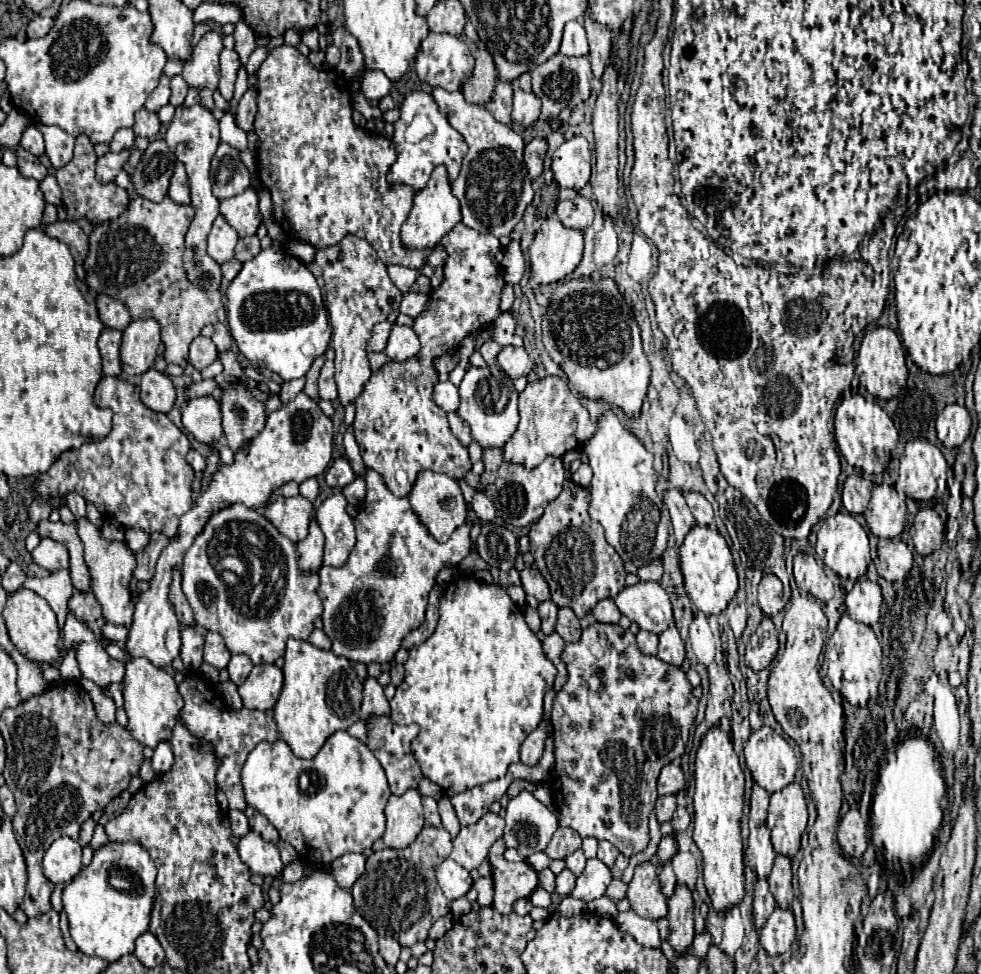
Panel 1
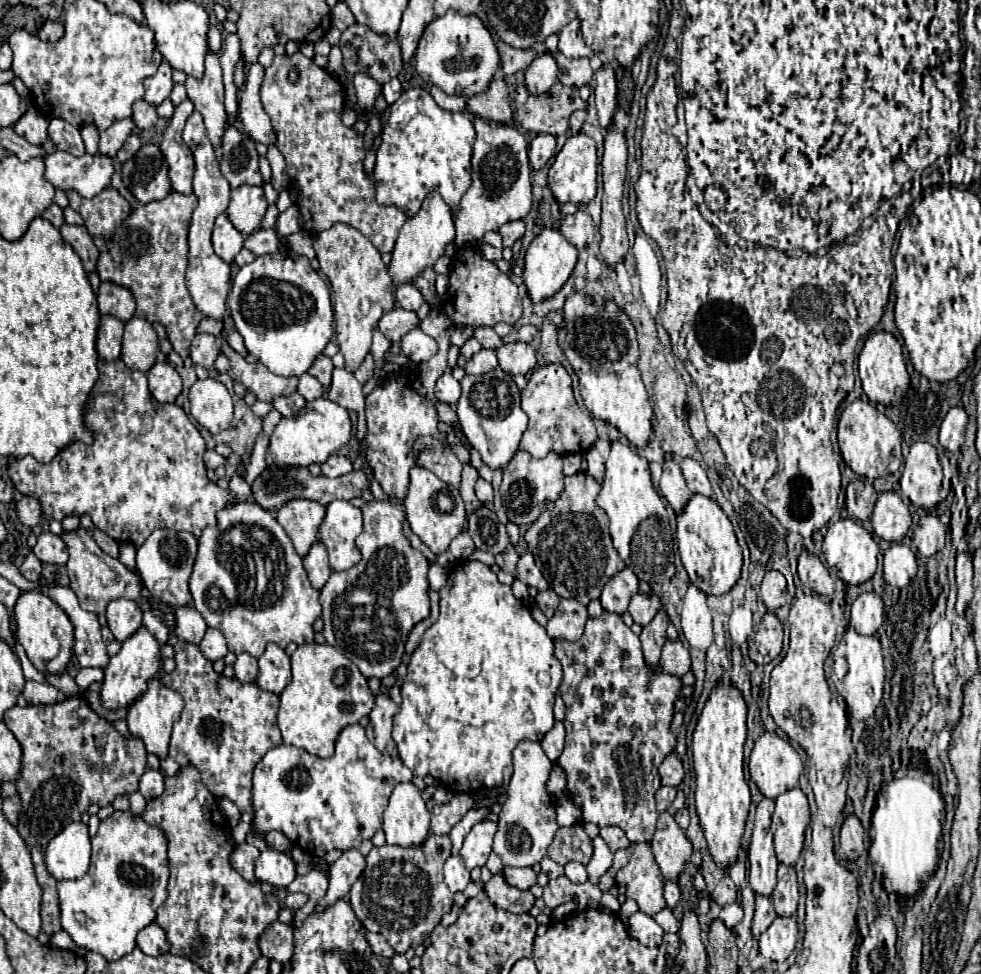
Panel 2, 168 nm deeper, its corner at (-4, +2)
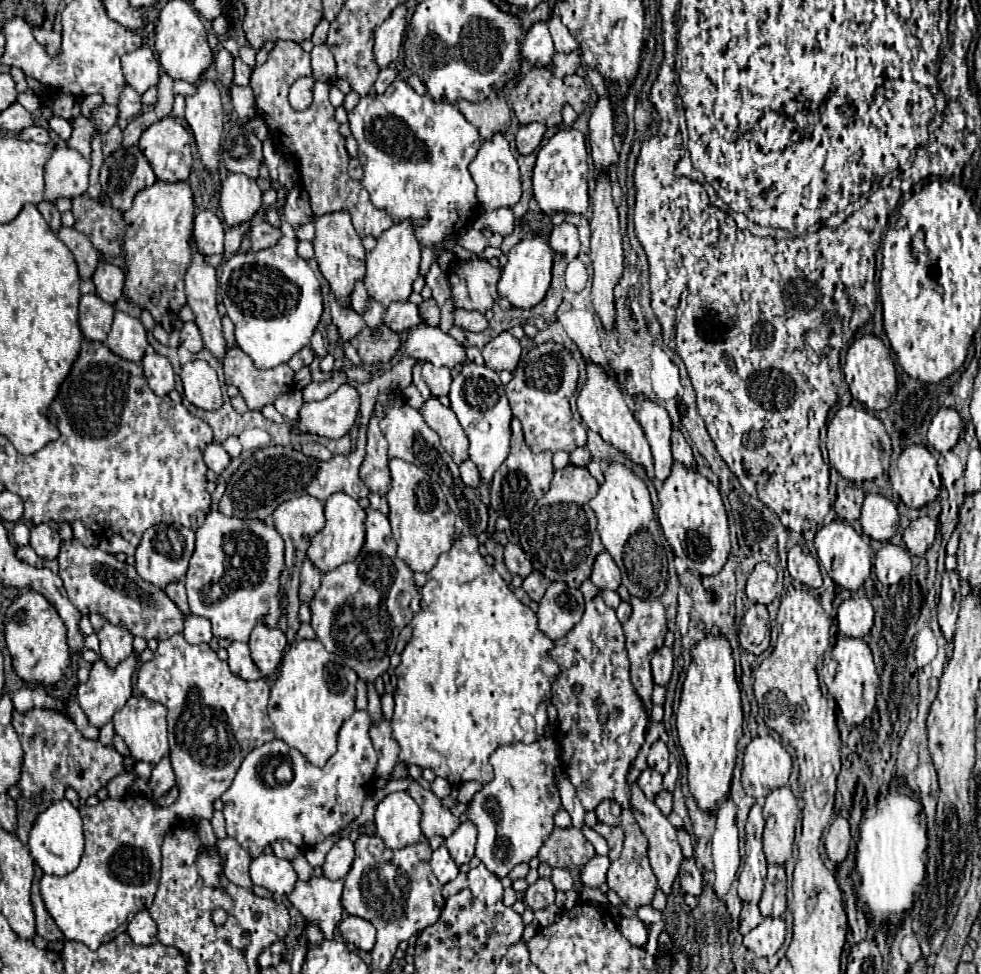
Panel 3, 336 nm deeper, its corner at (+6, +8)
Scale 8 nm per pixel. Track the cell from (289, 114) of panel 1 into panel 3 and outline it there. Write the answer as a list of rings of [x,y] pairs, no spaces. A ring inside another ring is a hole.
[[[276,40],[274,48],[268,52],[268,60],[258,66],[250,76],[250,86],[256,94],[256,112],[264,118],[272,132],[274,144],[280,152],[298,164],[300,184],[310,194],[310,204],[314,216],[322,216],[336,210],[348,210],[352,214],[352,224],[360,238],[374,236],[378,238],[392,226],[392,220],[386,212],[370,204],[366,188],[348,176],[348,154],[344,148],[344,138],[338,132],[338,122],[334,120],[334,108],[328,100],[328,82],[314,84],[314,102],[306,110],[294,110],[288,104],[290,86],[302,78],[310,76],[310,54],[300,48],[300,44],[290,40]]]

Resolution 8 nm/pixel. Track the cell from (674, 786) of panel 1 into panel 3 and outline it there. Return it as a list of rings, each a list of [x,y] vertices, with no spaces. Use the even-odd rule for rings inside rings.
[[[662,740],[652,744],[650,754],[648,754],[648,766],[660,774],[666,774],[666,770],[668,770],[668,748]]]

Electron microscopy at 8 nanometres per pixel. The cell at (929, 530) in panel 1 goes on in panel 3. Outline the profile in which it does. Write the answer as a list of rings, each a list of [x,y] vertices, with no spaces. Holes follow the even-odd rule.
[[[920,516],[910,522],[910,526],[902,532],[902,540],[910,554],[924,556],[926,550],[932,546],[936,534],[936,522],[928,516]]]

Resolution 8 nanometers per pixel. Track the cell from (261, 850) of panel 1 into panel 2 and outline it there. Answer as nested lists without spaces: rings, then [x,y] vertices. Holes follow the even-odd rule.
[[[266,848],[256,858],[256,878],[272,886],[288,886],[296,878],[296,868],[292,858],[272,848]]]

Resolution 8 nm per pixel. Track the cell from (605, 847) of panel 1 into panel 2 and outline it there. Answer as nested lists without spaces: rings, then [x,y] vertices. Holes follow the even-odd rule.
[[[606,826],[606,828],[602,828],[602,830],[600,830],[600,836],[602,836],[604,842],[610,846],[612,852],[630,846],[628,838],[624,836],[624,832],[622,832],[618,826]]]

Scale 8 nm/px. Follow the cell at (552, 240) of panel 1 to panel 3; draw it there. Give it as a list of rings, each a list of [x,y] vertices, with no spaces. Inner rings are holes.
[[[540,236],[524,238],[522,242],[518,242],[508,252],[508,264],[502,268],[502,276],[496,284],[498,296],[506,298],[514,308],[522,308],[522,310],[534,308],[546,296],[546,290],[550,288],[552,258],[554,258],[554,254],[552,254],[550,246]]]

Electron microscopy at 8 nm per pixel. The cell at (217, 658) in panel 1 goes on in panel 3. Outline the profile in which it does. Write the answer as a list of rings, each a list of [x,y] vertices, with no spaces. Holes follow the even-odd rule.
[[[190,614],[190,616],[186,618],[186,622],[184,622],[184,638],[186,638],[190,644],[210,642],[210,640],[212,640],[210,620]]]

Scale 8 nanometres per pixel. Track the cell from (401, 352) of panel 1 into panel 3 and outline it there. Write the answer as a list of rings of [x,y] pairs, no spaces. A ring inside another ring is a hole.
[[[420,324],[410,330],[404,342],[404,352],[410,358],[432,362],[434,366],[446,368],[454,368],[458,364],[464,366],[468,362],[464,344],[460,344],[440,328],[428,324]]]

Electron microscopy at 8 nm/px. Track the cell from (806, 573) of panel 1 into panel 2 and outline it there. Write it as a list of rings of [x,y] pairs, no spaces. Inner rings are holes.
[[[802,552],[798,556],[797,572],[802,584],[810,586],[820,596],[832,596],[834,594],[834,580],[830,578],[828,568],[820,562],[816,554]]]

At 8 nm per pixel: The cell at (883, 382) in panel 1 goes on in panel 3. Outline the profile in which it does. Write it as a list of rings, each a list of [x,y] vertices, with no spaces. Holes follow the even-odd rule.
[[[874,334],[862,336],[850,346],[850,350],[846,354],[846,362],[844,362],[844,376],[846,376],[846,384],[852,392],[852,396],[860,404],[864,404],[868,410],[886,410],[892,404],[892,398],[896,396],[894,362],[892,362],[890,352],[884,346],[884,342]]]

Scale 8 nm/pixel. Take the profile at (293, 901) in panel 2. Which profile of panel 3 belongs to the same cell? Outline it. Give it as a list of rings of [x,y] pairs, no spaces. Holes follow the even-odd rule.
[[[312,878],[308,882],[298,880],[294,892],[288,896],[290,902],[304,914],[308,920],[318,920],[318,926],[324,930],[326,939],[333,940],[338,920],[342,918],[342,888],[344,878]]]

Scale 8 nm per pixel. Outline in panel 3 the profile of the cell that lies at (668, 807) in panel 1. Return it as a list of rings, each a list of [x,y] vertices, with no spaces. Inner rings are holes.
[[[646,768],[640,778],[638,778],[638,784],[642,788],[642,792],[646,794],[648,800],[654,800],[654,796],[662,790],[662,774],[658,774],[656,770],[652,768]]]

